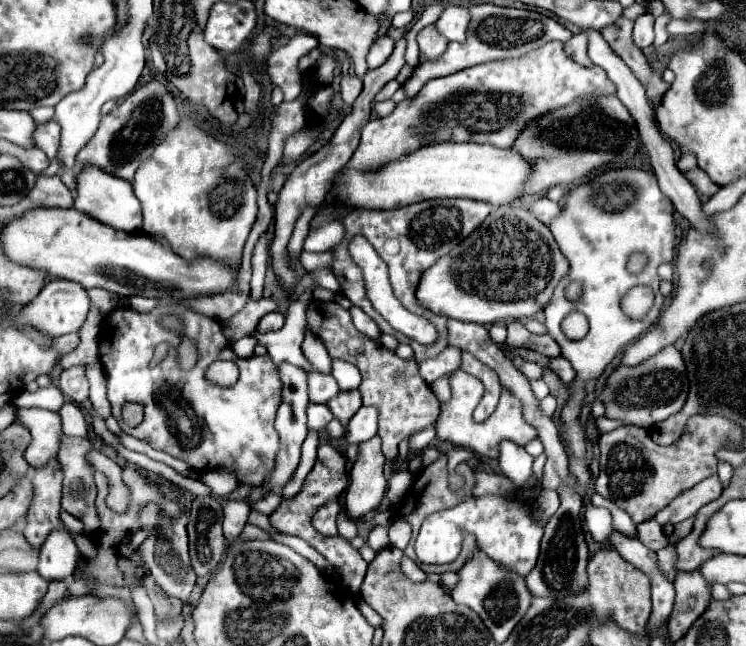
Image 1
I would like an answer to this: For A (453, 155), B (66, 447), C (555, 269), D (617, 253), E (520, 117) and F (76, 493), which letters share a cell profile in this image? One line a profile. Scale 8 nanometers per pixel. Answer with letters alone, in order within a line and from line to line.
A
B F
C
D
E

